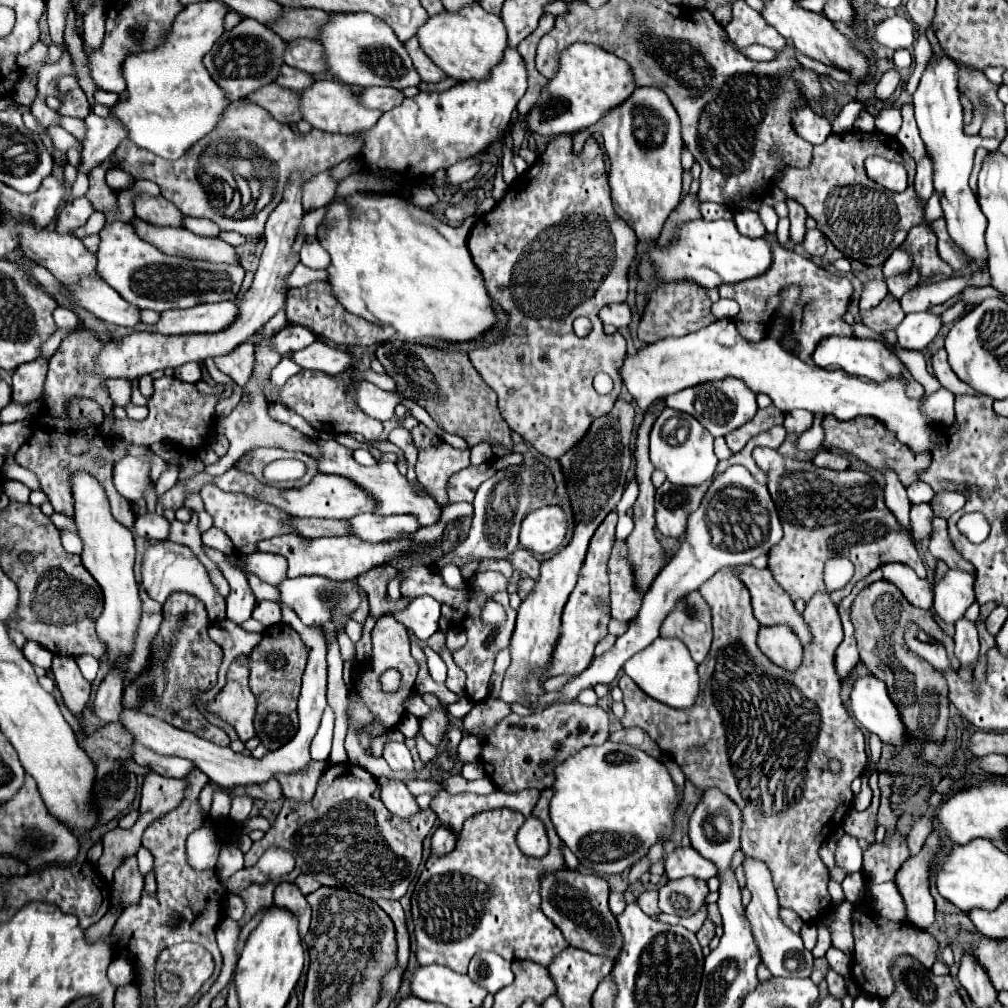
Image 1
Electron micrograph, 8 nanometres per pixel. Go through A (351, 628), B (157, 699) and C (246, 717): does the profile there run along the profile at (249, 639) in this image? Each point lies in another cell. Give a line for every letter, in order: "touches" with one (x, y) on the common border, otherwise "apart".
A: apart
B: touches (218, 668)
C: touches (226, 679)

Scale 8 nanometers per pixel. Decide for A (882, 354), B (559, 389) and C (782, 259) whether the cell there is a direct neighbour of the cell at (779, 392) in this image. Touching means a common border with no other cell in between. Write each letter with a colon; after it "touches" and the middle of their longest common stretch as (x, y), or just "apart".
A: touches (865, 377)
B: touches (618, 372)
C: touches (743, 337)

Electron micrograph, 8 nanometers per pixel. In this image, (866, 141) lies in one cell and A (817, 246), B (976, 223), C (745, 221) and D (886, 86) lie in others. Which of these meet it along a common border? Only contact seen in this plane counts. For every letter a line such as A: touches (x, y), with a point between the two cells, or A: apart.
A: touches (822, 233)
B: touches (954, 243)
C: apart
D: apart

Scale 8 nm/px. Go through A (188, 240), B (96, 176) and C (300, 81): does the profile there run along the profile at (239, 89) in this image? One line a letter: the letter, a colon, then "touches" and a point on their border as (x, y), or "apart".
A: apart
B: apart
C: touches (278, 72)

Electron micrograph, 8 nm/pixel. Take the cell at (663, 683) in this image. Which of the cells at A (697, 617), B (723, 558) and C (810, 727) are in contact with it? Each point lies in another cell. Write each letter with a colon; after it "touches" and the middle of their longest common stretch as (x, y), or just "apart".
A: touches (683, 644)
B: touches (638, 652)
C: touches (658, 700)

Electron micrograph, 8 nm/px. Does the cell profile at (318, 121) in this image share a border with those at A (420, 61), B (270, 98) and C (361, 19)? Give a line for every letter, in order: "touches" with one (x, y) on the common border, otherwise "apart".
A: apart
B: touches (298, 105)
C: touches (342, 82)

